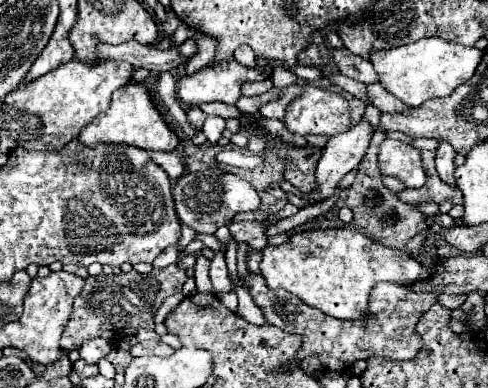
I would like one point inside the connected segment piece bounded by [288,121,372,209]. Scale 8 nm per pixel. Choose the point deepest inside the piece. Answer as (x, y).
(343, 152)

